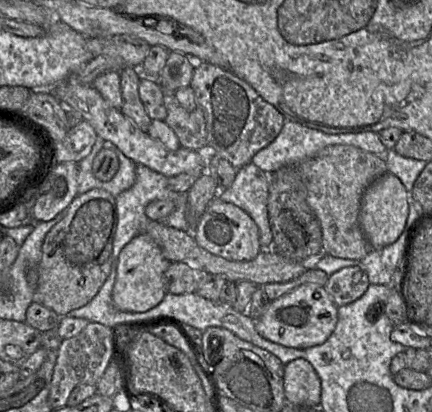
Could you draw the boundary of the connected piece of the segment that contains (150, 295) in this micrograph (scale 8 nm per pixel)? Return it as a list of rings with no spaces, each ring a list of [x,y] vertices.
[[[140,234],[132,239],[117,259],[117,275],[112,291],[114,307],[123,312],[142,313],[157,306],[167,294],[165,272],[170,264],[161,248],[148,235]]]

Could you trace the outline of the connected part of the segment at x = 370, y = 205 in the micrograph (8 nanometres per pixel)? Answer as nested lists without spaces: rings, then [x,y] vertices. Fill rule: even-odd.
[[[390,172],[375,180],[362,196],[359,223],[372,249],[381,249],[394,243],[402,234],[408,215],[408,192],[401,180]]]

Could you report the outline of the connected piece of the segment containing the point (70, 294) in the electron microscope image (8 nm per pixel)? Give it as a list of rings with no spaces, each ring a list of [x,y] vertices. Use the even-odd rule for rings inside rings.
[[[91,189],[84,194],[77,195],[67,208],[65,217],[44,238],[42,257],[38,264],[38,283],[33,301],[53,310],[60,317],[88,304],[110,275],[113,263],[113,238],[117,221],[116,197],[108,191]]]

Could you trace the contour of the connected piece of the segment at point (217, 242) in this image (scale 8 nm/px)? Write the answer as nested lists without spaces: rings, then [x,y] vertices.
[[[219,197],[208,204],[192,233],[199,246],[230,261],[250,261],[263,250],[255,221],[244,210],[222,201]]]

